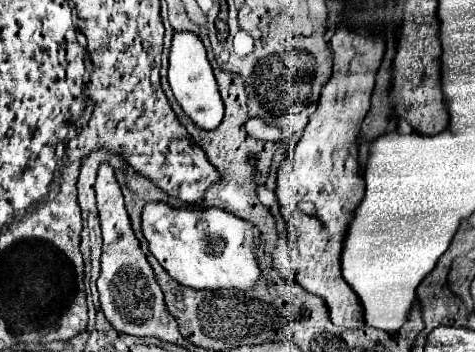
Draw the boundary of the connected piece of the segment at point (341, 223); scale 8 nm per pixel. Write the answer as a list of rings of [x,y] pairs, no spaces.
[[[339,25],[335,35],[331,37],[329,45],[333,51],[333,75],[321,89],[317,111],[309,117],[309,123],[305,127],[303,137],[299,139],[299,143],[295,147],[293,157],[285,159],[285,163],[289,163],[289,165],[285,165],[281,169],[281,173],[277,177],[277,187],[281,183],[287,187],[289,197],[299,197],[297,209],[287,219],[289,229],[295,231],[299,237],[299,259],[297,259],[295,279],[299,281],[299,285],[305,291],[321,297],[327,303],[331,321],[335,325],[345,325],[349,329],[357,329],[363,325],[363,307],[359,303],[359,297],[355,297],[355,291],[343,279],[341,251],[343,251],[347,227],[349,227],[353,213],[355,213],[357,205],[361,203],[363,191],[365,191],[363,177],[359,173],[359,163],[357,163],[357,133],[359,133],[365,113],[369,111],[369,97],[371,97],[371,91],[375,85],[375,75],[377,75],[381,57],[385,53],[385,43],[377,35],[375,37],[355,35],[347,27]]]

